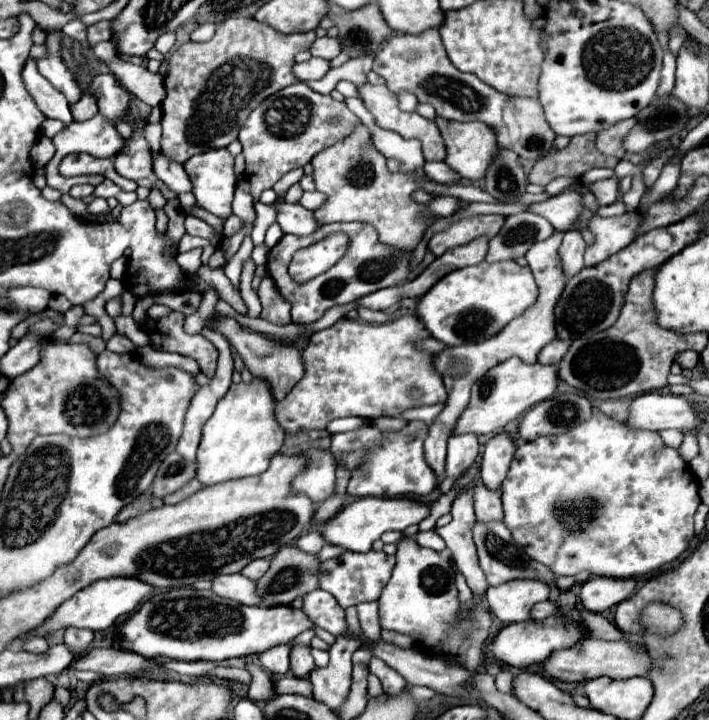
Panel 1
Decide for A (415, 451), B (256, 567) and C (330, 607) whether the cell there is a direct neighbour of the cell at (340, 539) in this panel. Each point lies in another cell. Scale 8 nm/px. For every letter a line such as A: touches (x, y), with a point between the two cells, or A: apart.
A: touches (389, 497)
B: apart
C: apart

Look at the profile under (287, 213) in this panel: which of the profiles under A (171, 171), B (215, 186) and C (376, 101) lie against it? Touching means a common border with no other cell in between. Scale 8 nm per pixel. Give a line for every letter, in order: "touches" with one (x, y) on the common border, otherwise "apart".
A: apart
B: apart
C: apart

